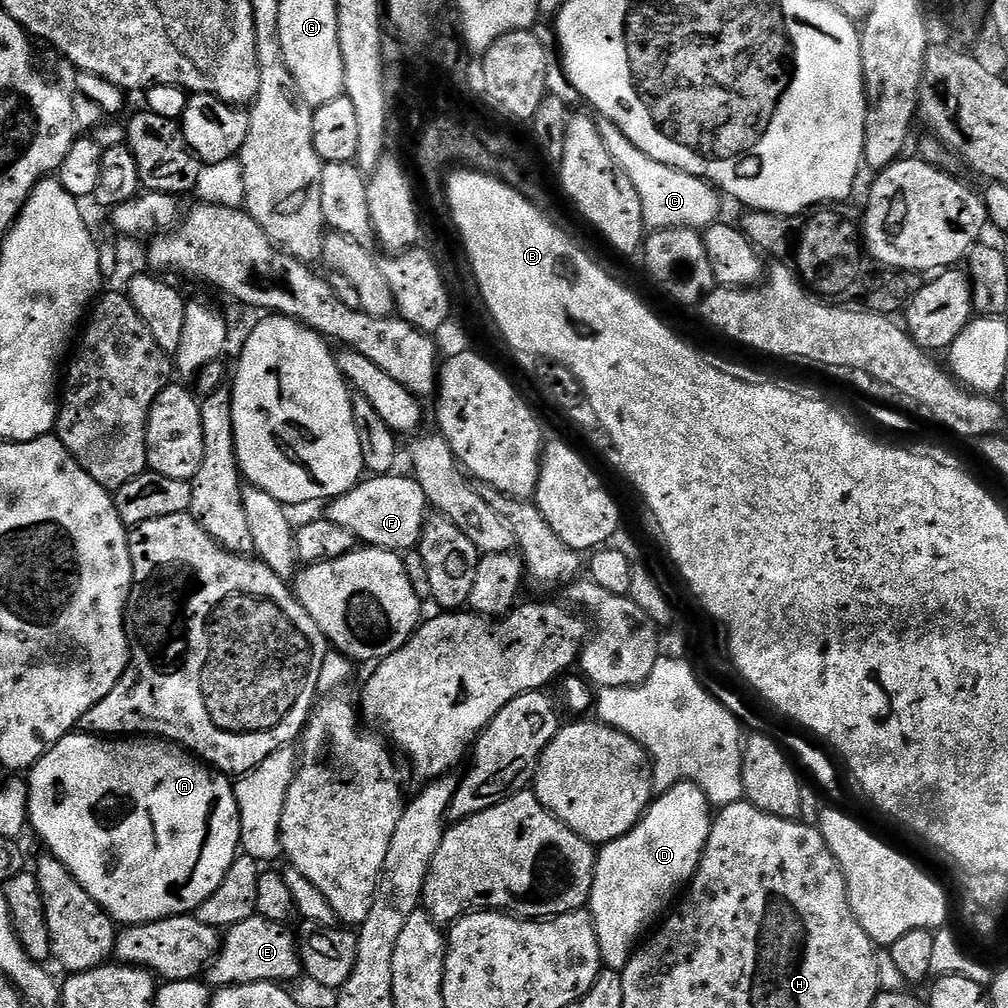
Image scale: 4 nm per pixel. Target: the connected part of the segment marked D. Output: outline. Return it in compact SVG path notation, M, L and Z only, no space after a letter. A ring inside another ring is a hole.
M675 784L670 791L659 793L653 799L644 817L622 838L611 840L599 849L592 897L588 900L586 908L592 914L594 930L598 934L600 963L605 969L624 969L628 965L628 959L641 943L642 937L653 927L652 920L659 921L669 911L673 901L681 895L682 889L698 870L713 819L713 805L708 803L706 794L698 785Z

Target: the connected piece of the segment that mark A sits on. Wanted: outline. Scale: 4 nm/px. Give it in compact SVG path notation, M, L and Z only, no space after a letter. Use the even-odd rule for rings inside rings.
M69 734L62 737L53 748L48 749L48 751L44 753L44 757L42 757L38 763L32 765L30 771L27 773L26 783L28 785L28 822L31 831L36 831L37 838L48 847L45 849L64 863L66 870L70 870L70 874L74 874L74 878L78 878L78 882L84 887L86 894L90 894L90 898L94 898L94 902L98 902L102 905L108 912L108 915L120 926L145 924L151 920L161 920L162 918L170 918L171 916L187 916L195 913L196 908L202 906L202 902L206 902L206 898L210 898L210 894L214 894L214 890L218 890L218 886L222 886L222 882L226 878L230 866L236 861L236 857L241 851L240 811L238 810L236 790L233 781L229 779L225 773L213 770L209 765L193 756L191 752L181 748L178 744L173 744L170 740L162 740L159 738L105 738L102 736L93 736L91 734Z

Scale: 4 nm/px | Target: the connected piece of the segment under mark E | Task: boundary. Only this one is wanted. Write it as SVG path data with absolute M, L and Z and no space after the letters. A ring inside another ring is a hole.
M257 915L246 918L246 922L238 922L223 933L220 955L212 961L210 972L213 972L221 980L219 983L224 986L230 984L278 984L284 986L289 983L287 980L301 979L302 969L297 933L287 924L270 922L270 918L262 918Z

